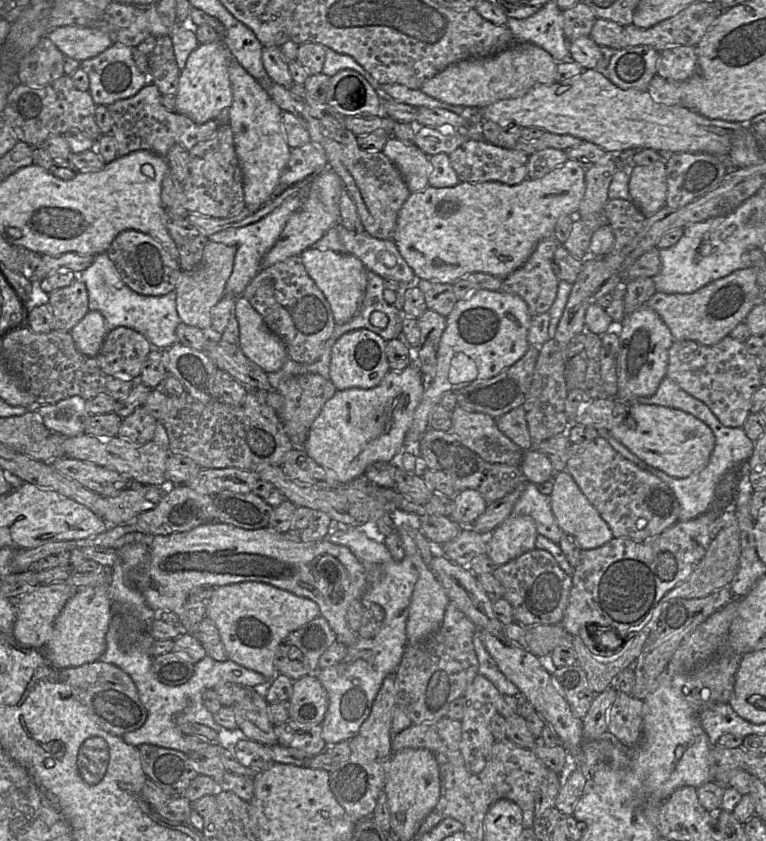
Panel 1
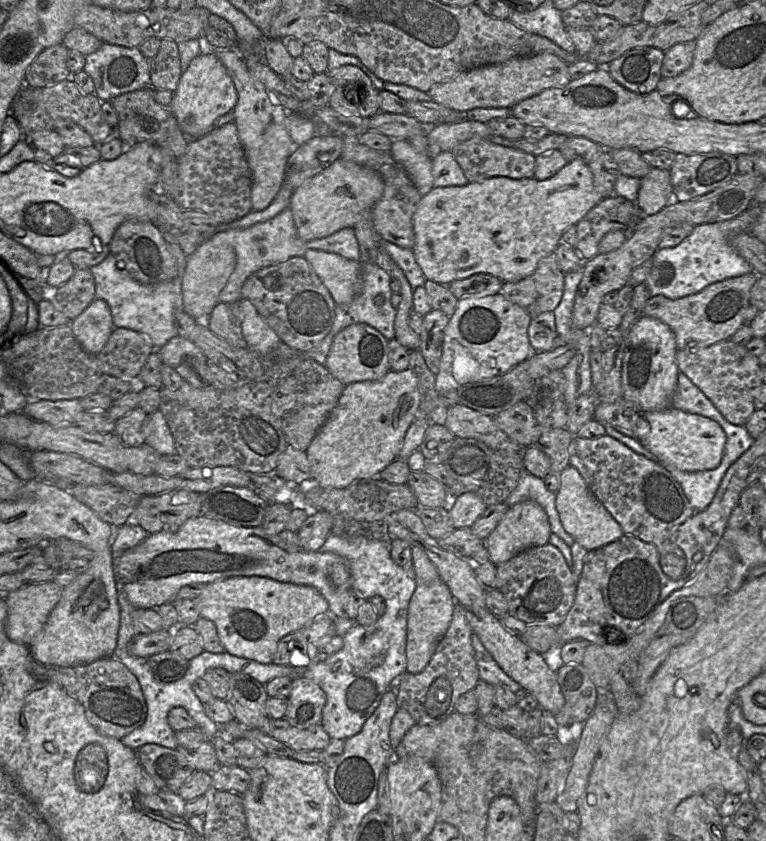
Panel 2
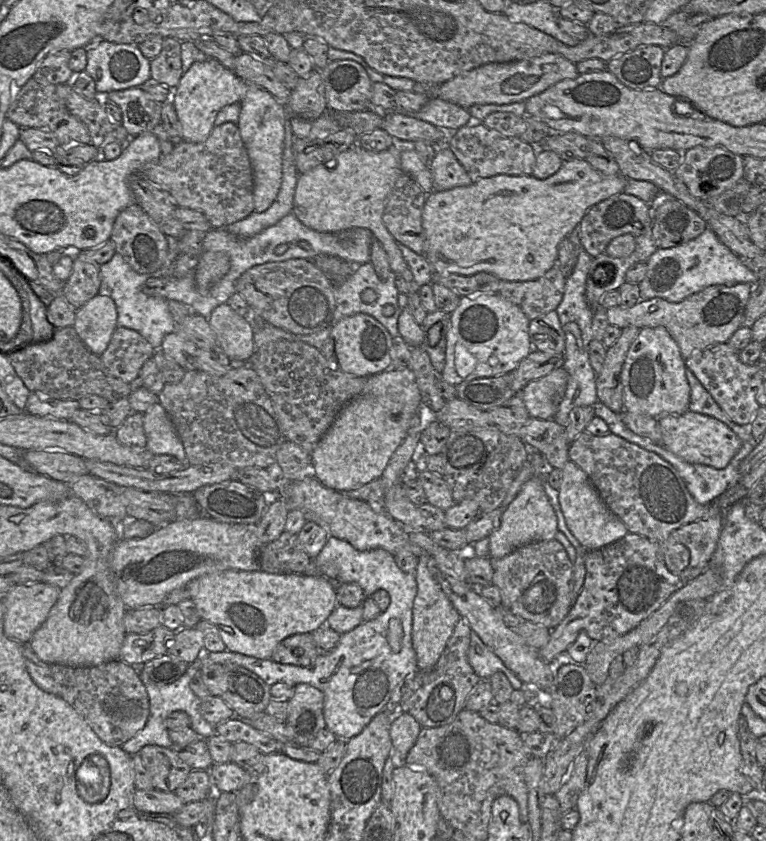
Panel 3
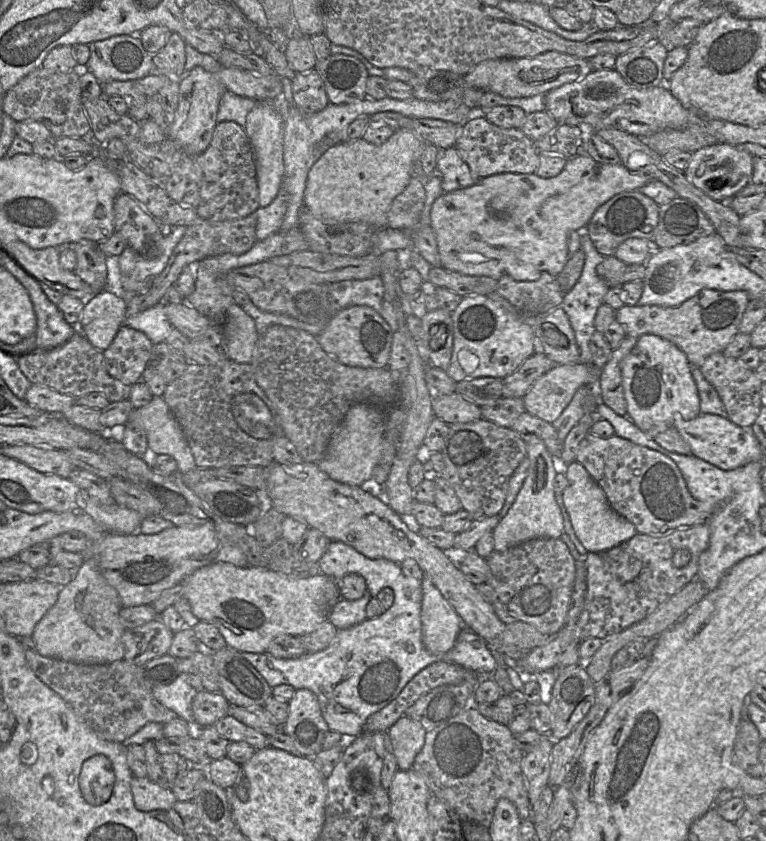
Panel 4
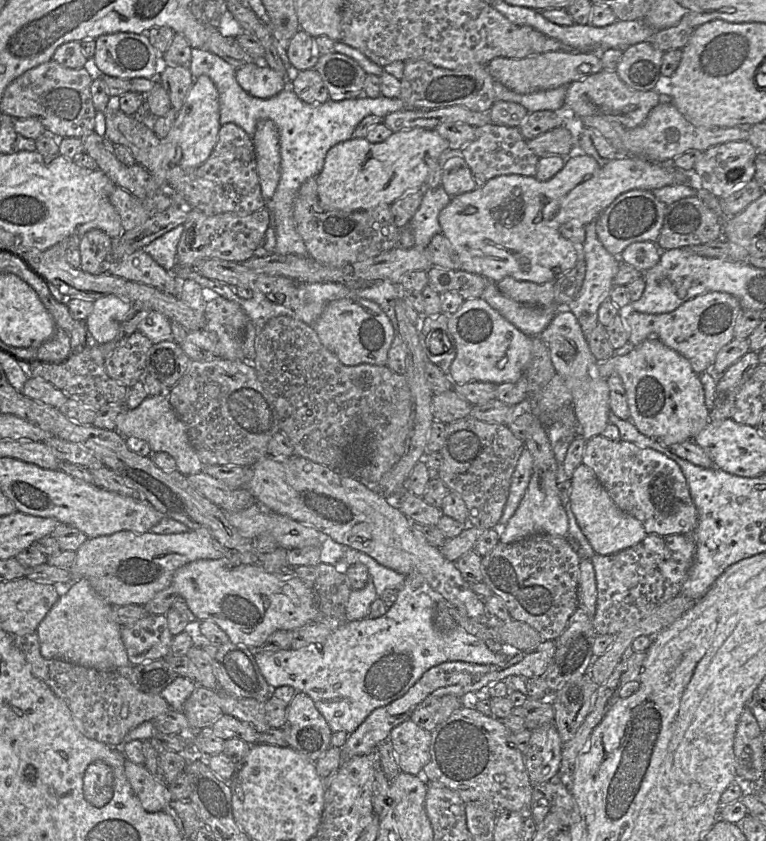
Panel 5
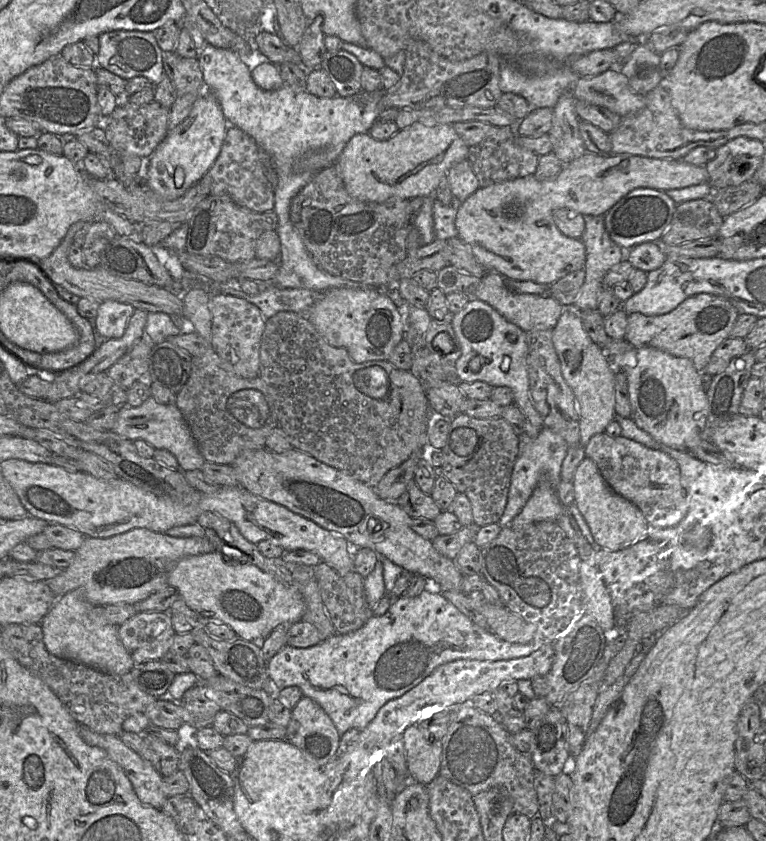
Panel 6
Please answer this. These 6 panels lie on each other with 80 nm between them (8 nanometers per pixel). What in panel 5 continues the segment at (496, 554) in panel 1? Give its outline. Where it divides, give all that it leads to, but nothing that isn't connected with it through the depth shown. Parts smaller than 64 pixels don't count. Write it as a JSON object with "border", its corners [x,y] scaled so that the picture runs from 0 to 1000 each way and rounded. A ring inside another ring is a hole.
{"border":[[[709,504],[701,505],[696,516],[685,524],[685,530],[696,543],[696,564],[675,606],[662,623],[651,628],[651,643],[659,647],[701,635],[731,639],[742,636],[743,618],[728,583],[728,551],[718,529],[714,508]]]}

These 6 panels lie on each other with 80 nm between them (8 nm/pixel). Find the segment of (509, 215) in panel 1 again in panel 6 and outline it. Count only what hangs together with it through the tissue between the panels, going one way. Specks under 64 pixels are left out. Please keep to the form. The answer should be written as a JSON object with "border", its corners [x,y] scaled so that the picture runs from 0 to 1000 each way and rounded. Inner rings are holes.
{"border":[[[765,181],[761,185],[751,189],[735,197],[732,205],[721,214],[715,215],[702,215],[696,208],[685,209],[683,212],[675,212],[671,214],[663,214],[653,218],[648,218],[636,222],[625,224],[620,229],[614,232],[607,239],[604,239],[598,249],[594,268],[598,275],[598,283],[604,288],[615,293],[616,298],[621,308],[638,322],[645,322],[655,327],[662,333],[675,333],[675,334],[696,334],[702,338],[711,340],[719,340],[728,333],[734,332],[745,323],[764,320],[765,314],[765,295],[758,284],[749,284],[736,279],[726,269],[722,260],[722,251],[730,247],[739,247],[748,252],[756,253],[761,257],[783,257],[790,256],[808,238],[811,238],[816,232],[832,224],[851,224],[855,226],[862,226],[871,228],[872,226],[888,225],[893,222],[899,222],[903,220],[913,220],[918,218],[924,218],[926,208],[920,197],[907,197],[898,195],[889,190],[877,189],[854,189],[837,185],[825,184],[796,184],[796,185],[783,185],[770,181]]]}

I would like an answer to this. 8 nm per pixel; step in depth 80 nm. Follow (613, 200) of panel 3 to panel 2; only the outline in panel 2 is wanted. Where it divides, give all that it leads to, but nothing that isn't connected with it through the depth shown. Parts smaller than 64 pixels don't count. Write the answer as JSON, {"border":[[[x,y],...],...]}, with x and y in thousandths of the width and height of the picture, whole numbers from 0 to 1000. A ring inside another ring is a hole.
{"border":[[[799,231],[786,237],[751,268],[753,288],[751,297],[762,310],[782,302],[782,289],[800,273],[817,273],[821,277],[838,257],[832,243]]]}

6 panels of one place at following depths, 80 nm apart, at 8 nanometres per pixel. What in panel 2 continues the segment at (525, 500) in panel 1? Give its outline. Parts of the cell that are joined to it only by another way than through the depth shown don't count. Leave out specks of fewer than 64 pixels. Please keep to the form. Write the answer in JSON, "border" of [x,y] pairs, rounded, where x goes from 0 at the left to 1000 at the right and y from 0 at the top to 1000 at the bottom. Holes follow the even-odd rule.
{"border":[[[685,560],[685,567],[659,597],[667,603],[685,595],[702,597],[713,608],[722,635],[730,637],[744,650],[749,640],[736,629],[726,604],[726,586],[714,581],[710,570]]]}

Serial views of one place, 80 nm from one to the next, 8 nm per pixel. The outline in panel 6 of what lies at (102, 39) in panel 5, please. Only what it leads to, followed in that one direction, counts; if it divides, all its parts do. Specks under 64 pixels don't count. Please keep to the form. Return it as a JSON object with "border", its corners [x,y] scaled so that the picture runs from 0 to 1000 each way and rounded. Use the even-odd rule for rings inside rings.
{"border":[[[142,37],[131,40],[128,49],[129,62],[125,65],[123,83],[127,80],[136,81],[162,95],[189,92],[201,101],[206,101],[217,89],[213,81],[213,61],[198,38]]]}

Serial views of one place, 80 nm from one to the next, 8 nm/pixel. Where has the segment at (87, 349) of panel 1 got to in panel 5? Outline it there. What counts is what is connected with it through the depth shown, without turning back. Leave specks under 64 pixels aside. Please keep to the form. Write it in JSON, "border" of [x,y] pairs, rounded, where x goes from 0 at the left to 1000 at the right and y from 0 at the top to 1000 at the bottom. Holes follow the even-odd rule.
{"border":[[[150,351],[128,354],[121,369],[111,380],[119,407],[132,410],[150,403],[171,360]]]}

